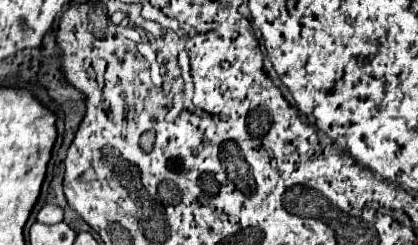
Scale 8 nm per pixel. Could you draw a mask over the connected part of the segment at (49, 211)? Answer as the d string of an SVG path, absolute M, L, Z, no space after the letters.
M46 204L38 212L38 222L42 222L42 224L58 224L58 222L62 222L62 218L64 218L64 210L54 204Z

